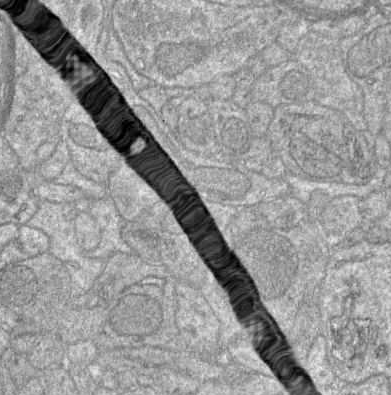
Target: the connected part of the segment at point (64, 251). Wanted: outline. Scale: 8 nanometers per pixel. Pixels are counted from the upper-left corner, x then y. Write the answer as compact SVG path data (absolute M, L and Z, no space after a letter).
M39 201L37 212L26 223L28 226L42 230L50 239L48 252L61 260L70 272L72 291L71 298L89 291L96 279L103 273L106 267L106 259L90 258L81 247L76 235L75 220L64 214L64 203Z

